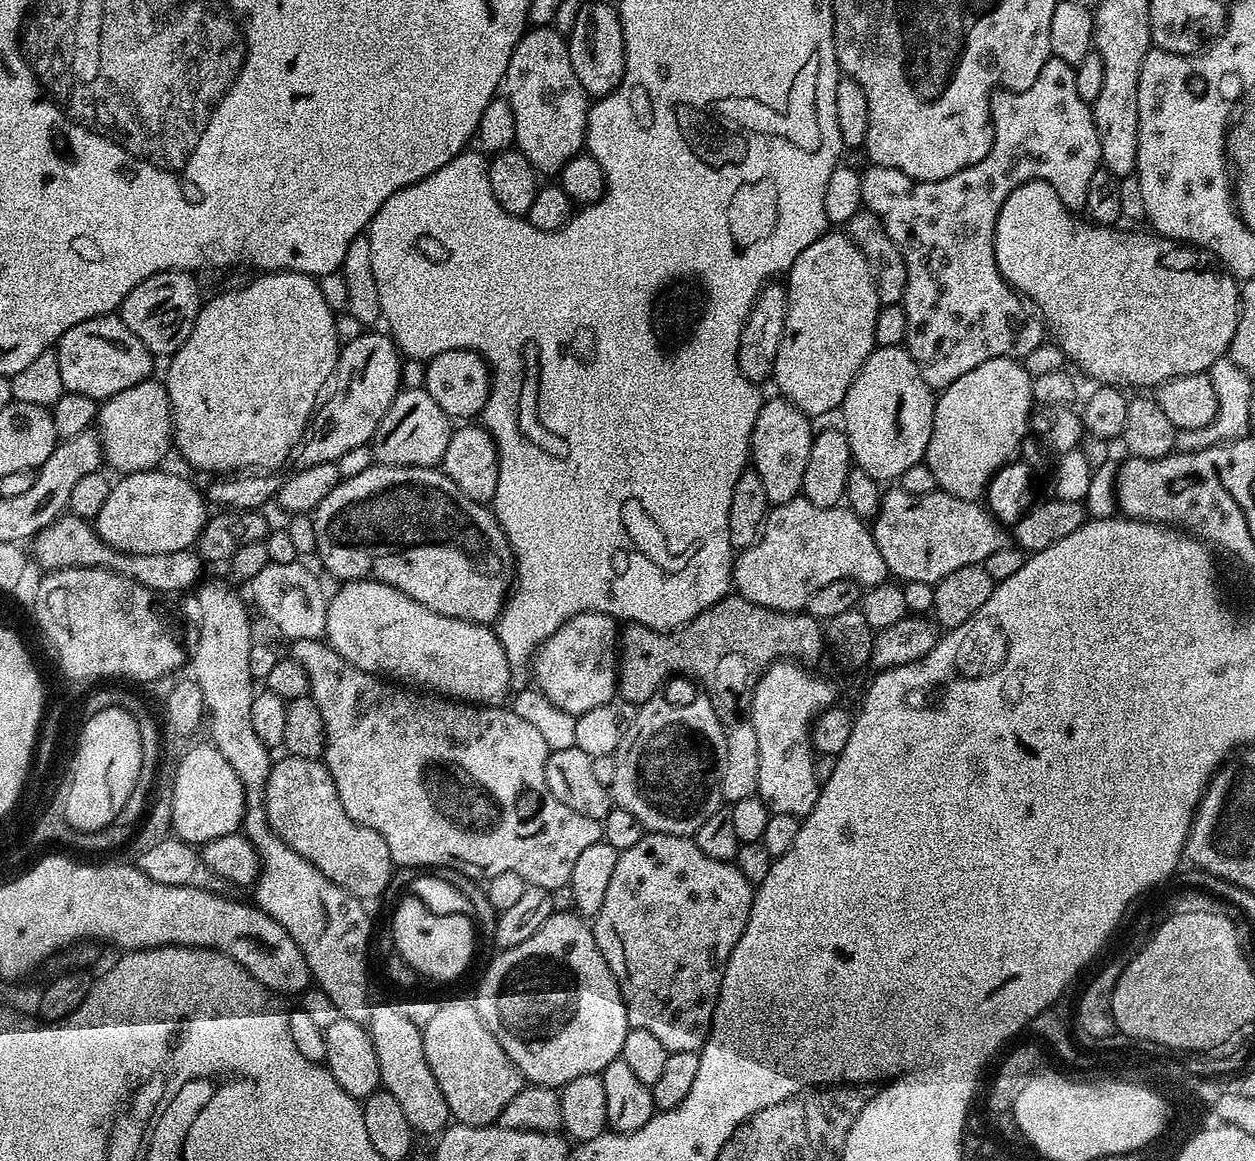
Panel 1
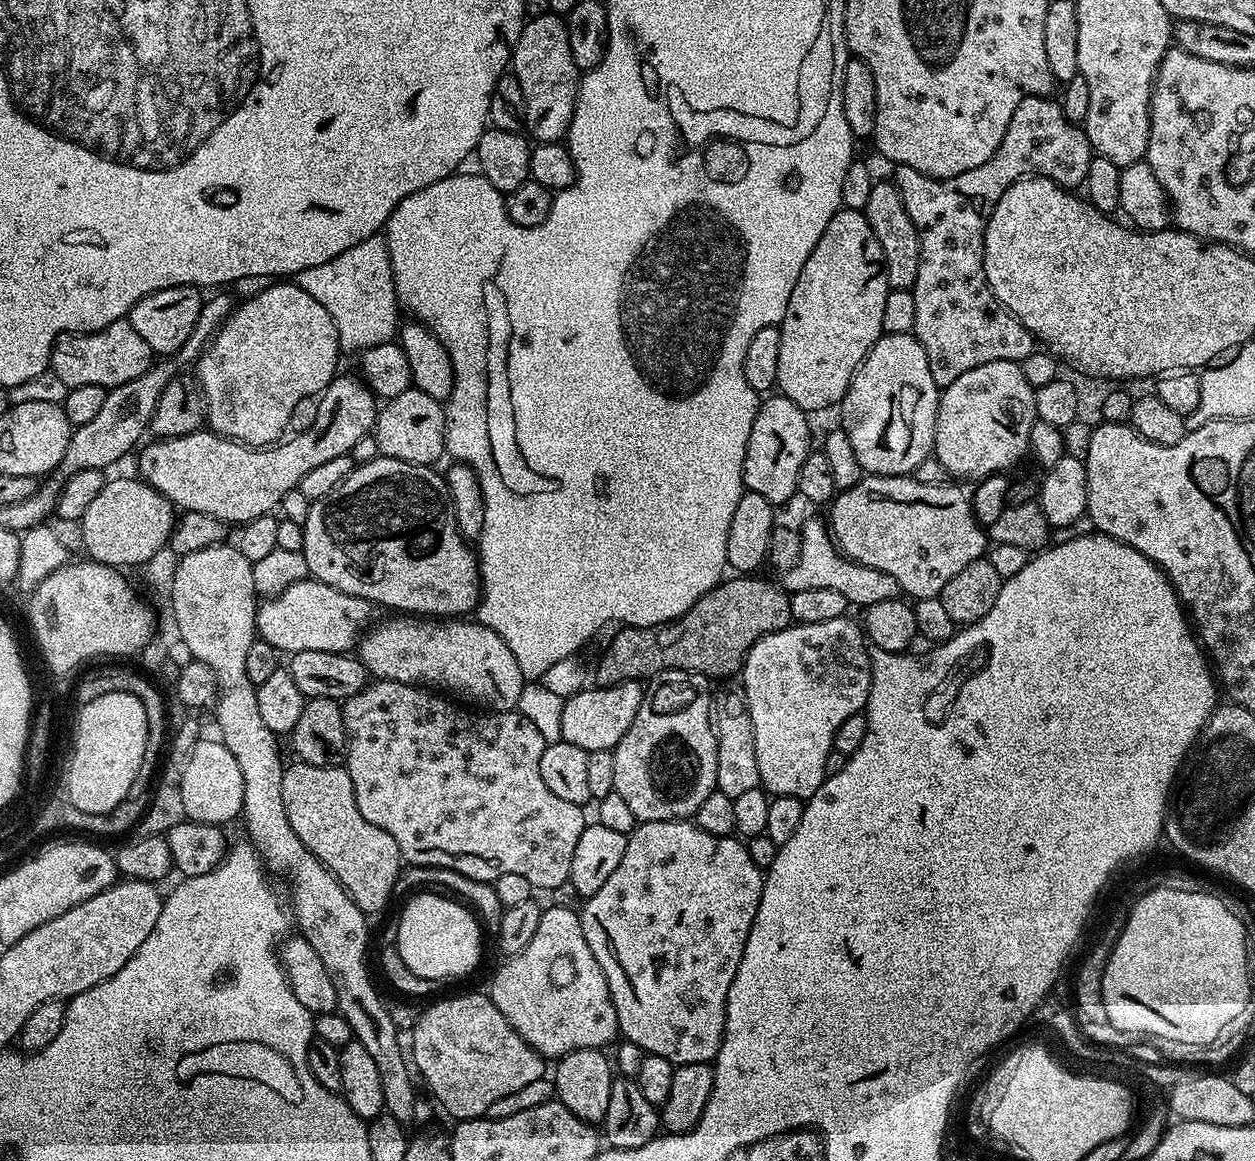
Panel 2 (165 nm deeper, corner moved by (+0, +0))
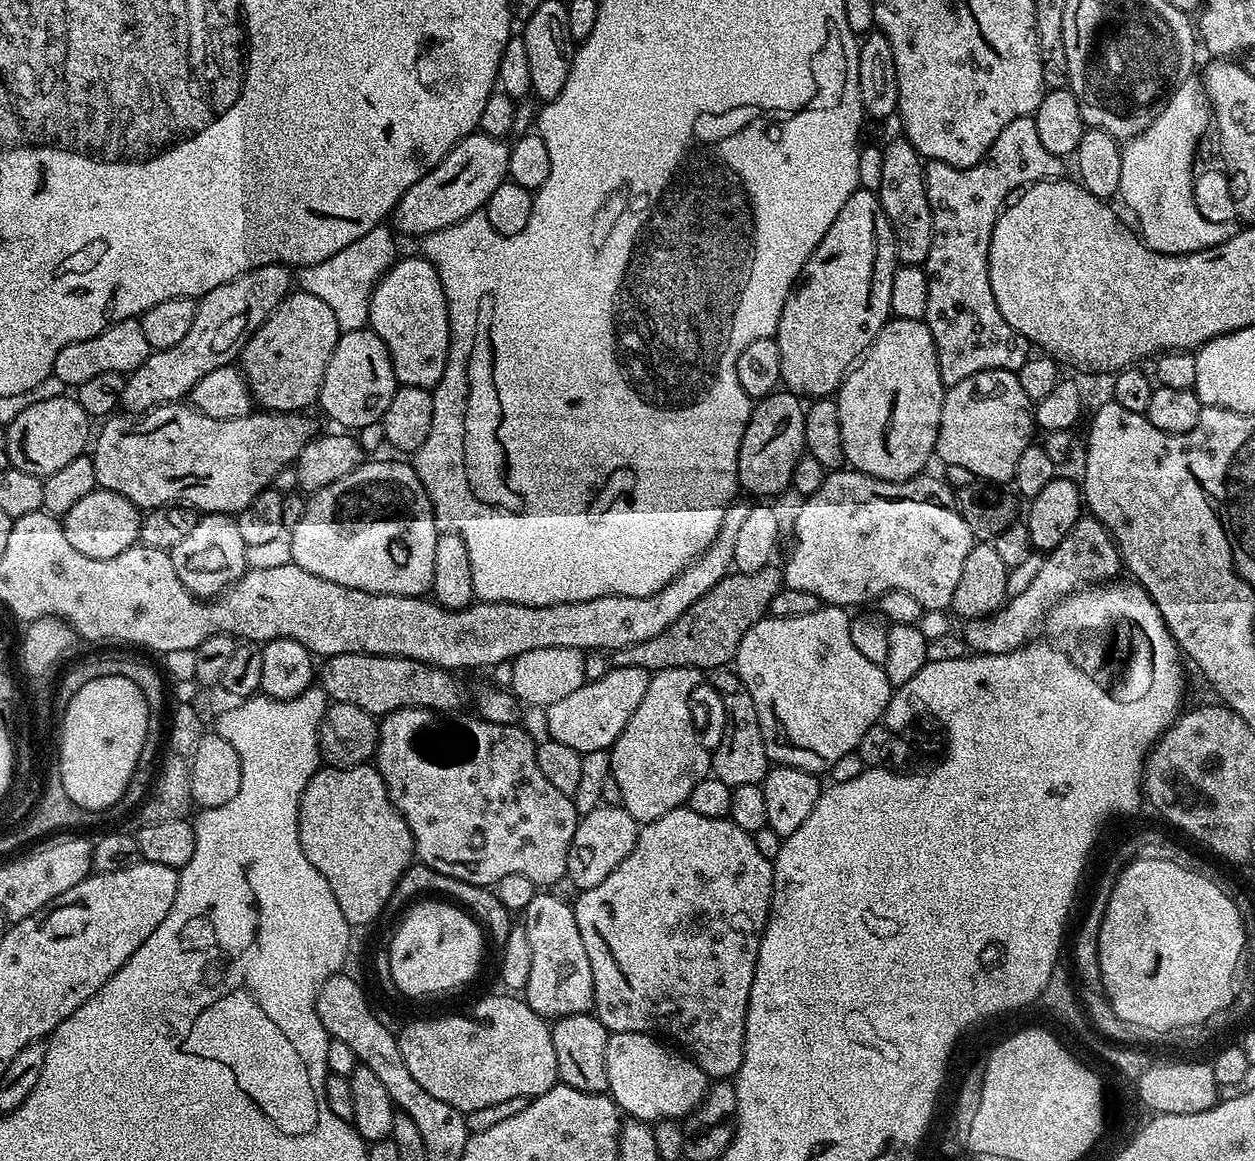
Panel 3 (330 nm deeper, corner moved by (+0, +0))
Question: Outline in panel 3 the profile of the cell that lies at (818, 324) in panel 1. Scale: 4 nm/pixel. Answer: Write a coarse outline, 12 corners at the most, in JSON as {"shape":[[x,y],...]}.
{"shape":[[850,194],[774,339],[780,379],[828,398],[890,319],[896,239]]}

